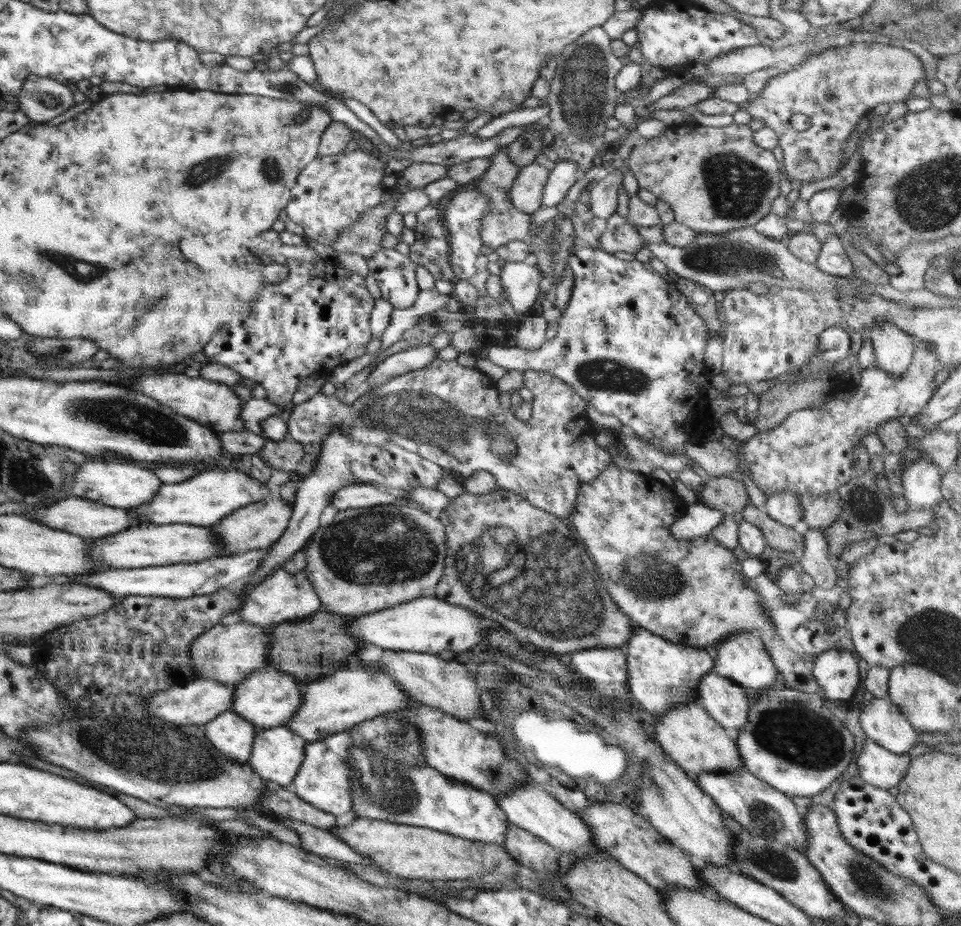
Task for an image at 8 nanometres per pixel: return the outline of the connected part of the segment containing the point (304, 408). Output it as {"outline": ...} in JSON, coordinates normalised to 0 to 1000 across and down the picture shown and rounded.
{"outline":[[[454,387],[441,397],[417,404],[385,420],[364,437],[357,437],[356,432],[350,431],[348,425],[338,428],[334,423],[318,434],[307,437],[298,450],[300,474],[313,477],[317,483],[325,479],[334,484],[341,468],[354,463],[371,478],[416,481],[482,517],[496,510],[510,510],[516,516],[518,529],[538,531],[554,546],[583,560],[591,559],[606,521],[616,519],[632,501],[642,495],[634,485],[618,476],[620,467],[611,451],[611,434],[592,415],[566,401],[547,400],[544,416],[555,427],[553,450],[546,455],[539,454],[533,441],[521,440],[516,414],[495,395],[483,396],[473,389]]]}

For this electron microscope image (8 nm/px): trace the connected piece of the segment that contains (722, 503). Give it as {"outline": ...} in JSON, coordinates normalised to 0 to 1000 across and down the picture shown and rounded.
{"outline":[[[755,514],[741,515],[724,530],[725,542],[762,557],[780,548],[774,521]]]}

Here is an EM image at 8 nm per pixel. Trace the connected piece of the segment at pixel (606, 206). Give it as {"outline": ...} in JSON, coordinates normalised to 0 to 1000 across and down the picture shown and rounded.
{"outline":[[[640,183],[616,199],[613,204],[615,222],[611,237],[620,234],[632,238],[642,228],[643,205],[648,201],[647,191],[647,184]]]}

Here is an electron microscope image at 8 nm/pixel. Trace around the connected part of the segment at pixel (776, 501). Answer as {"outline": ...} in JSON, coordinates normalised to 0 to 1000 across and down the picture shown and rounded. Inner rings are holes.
{"outline":[[[822,531],[799,535],[795,553],[813,567],[825,570],[837,557],[830,537]]]}

